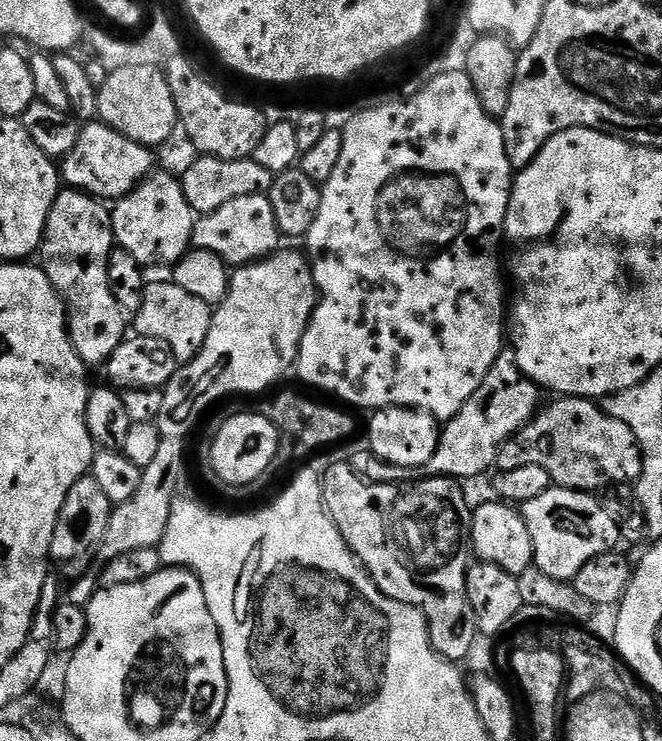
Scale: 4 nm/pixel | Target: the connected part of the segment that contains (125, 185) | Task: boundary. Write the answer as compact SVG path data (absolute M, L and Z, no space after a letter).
M88 122L80 129L80 137L62 160L62 180L69 189L89 192L97 200L115 202L128 196L154 171L153 149L116 132L103 122Z

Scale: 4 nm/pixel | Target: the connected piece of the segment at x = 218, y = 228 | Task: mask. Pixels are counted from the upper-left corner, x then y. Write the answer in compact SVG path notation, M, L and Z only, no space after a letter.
M267 195L234 198L226 206L218 206L210 214L200 216L192 231L192 248L201 248L210 254L218 254L229 266L255 264L281 247L282 237L278 222L274 222L274 210Z

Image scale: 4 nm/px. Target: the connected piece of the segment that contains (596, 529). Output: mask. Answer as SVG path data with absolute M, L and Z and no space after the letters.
M548 488L538 494L538 498L530 498L530 502L522 505L522 515L530 530L535 567L540 568L542 574L550 574L550 578L555 580L575 581L576 575L582 570L582 566L586 566L586 562L613 551L621 543L618 526L614 526L614 518L606 514L603 503L595 495L576 492L573 488Z

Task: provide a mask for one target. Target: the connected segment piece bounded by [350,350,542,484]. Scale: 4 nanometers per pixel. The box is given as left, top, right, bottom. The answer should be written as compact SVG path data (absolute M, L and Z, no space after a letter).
M505 350L494 362L494 366L490 366L482 386L478 386L478 390L474 390L474 394L465 402L462 410L458 410L458 414L454 414L451 420L443 425L438 450L434 450L434 458L430 458L430 462L426 462L424 469L394 466L390 462L377 458L371 450L363 450L364 452L358 453L356 457L351 457L350 463L370 484L412 484L416 480L425 479L425 477L461 478L460 476L480 476L488 467L491 469L495 465L500 447L536 415L542 404L540 395L542 395L541 389L533 384L527 376L524 376L522 370L516 365L516 353Z

